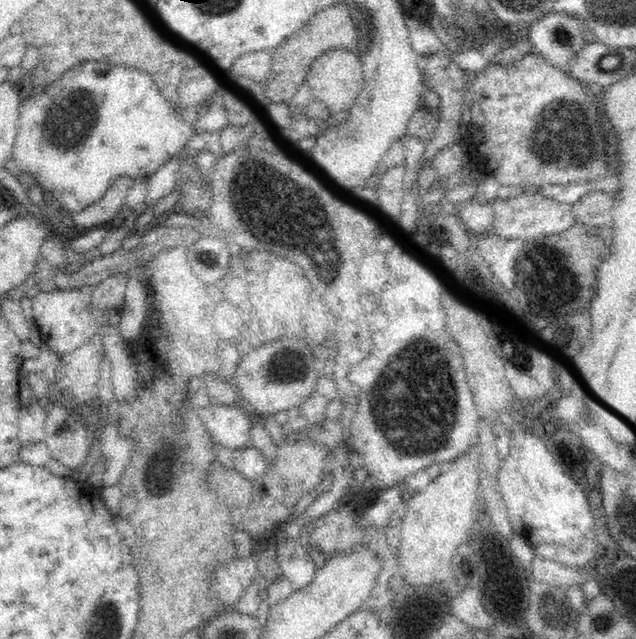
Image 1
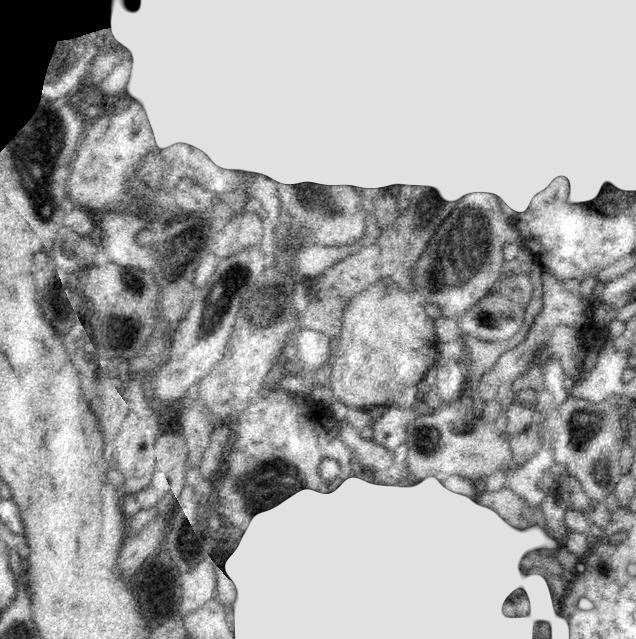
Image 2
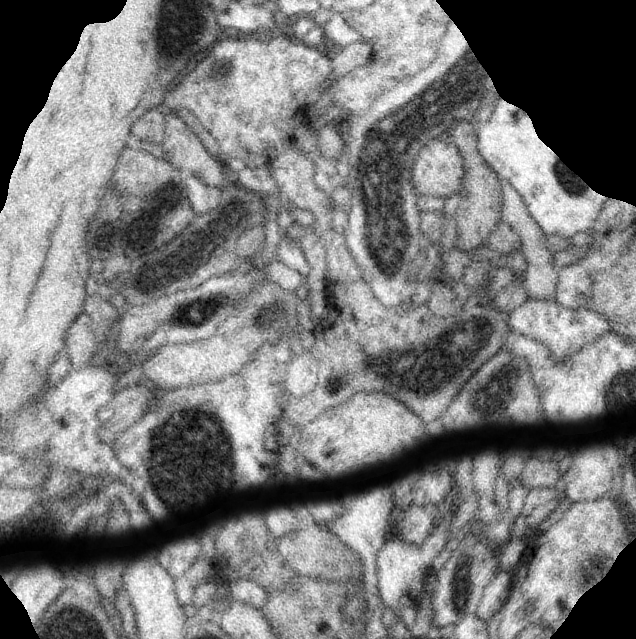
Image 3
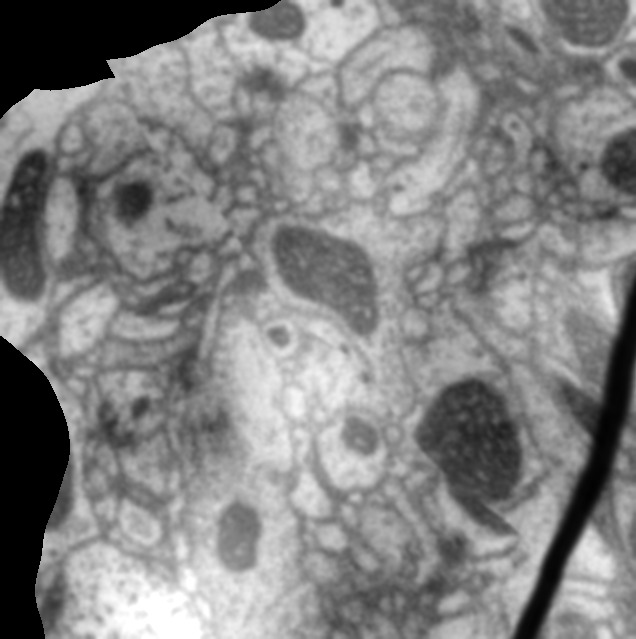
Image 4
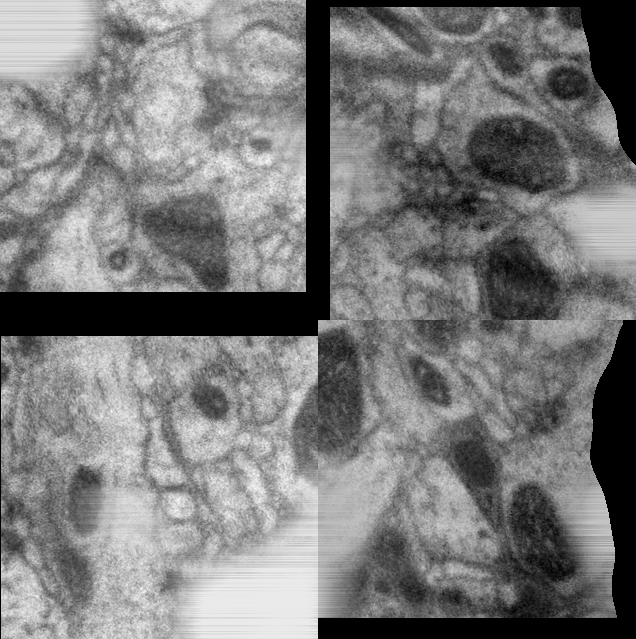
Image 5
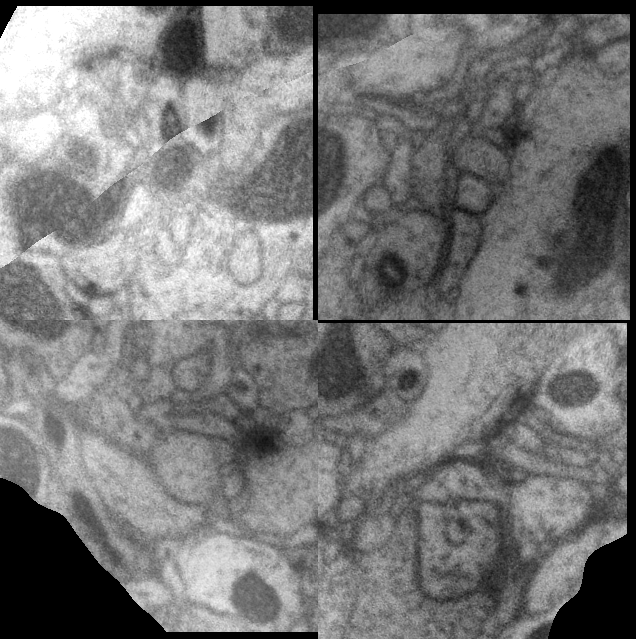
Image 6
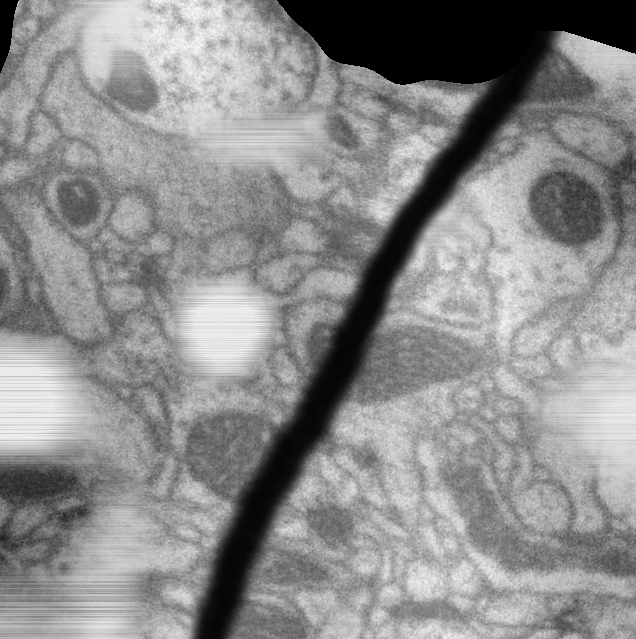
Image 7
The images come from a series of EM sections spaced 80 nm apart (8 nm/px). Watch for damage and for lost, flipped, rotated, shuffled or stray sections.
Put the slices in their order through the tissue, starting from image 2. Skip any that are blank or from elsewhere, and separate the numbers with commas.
2, 3, 7, 1, 4, 5, 6

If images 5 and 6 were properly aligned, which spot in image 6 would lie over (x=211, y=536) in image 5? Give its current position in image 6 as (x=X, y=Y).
(x=466, y=151)

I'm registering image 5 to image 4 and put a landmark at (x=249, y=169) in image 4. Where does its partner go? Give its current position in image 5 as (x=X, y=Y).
(x=108, y=122)

